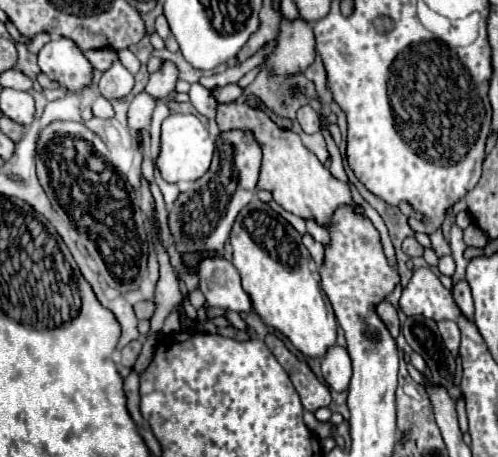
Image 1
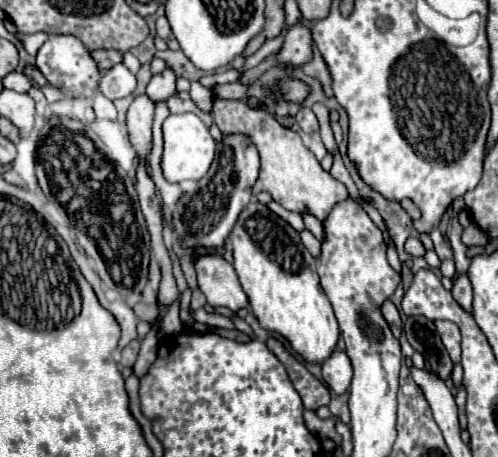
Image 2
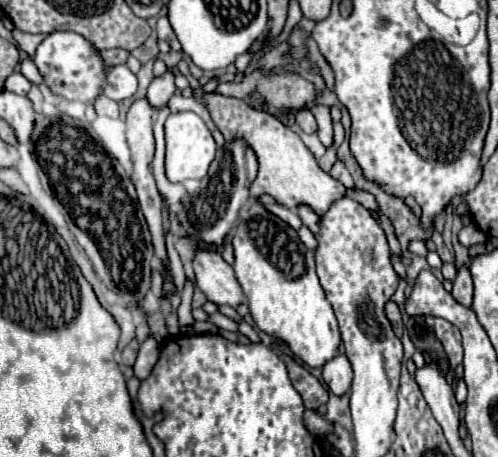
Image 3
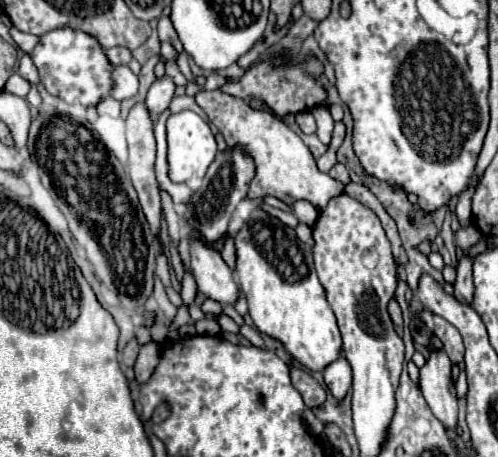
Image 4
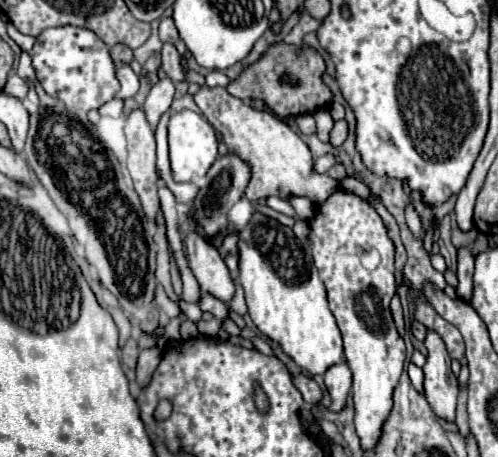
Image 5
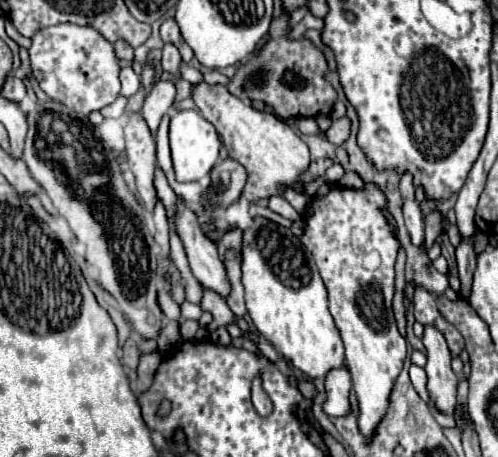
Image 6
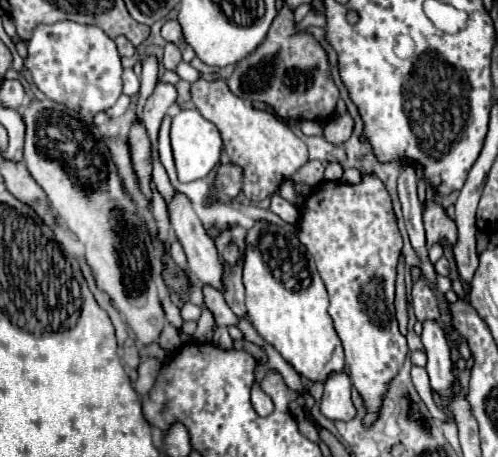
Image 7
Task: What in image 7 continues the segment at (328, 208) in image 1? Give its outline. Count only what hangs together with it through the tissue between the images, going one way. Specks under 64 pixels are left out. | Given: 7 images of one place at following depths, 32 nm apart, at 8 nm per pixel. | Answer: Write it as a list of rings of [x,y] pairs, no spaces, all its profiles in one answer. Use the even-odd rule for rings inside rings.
[[[198,78],[190,84],[190,96],[198,112],[218,126],[224,140],[224,150],[230,156],[232,164],[244,170],[242,192],[248,200],[260,202],[278,190],[282,178],[292,178],[292,174],[308,162],[306,144],[292,132],[288,123],[274,113],[256,110],[252,104],[246,104],[234,96],[224,80],[206,80]]]

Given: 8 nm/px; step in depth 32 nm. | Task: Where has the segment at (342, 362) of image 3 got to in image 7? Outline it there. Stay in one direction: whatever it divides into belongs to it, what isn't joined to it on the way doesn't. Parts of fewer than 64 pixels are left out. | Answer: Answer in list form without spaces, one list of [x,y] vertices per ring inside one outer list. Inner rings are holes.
[[[346,372],[332,374],[324,384],[324,396],[320,402],[320,412],[332,422],[348,422],[356,416],[356,406],[350,396],[352,382]]]

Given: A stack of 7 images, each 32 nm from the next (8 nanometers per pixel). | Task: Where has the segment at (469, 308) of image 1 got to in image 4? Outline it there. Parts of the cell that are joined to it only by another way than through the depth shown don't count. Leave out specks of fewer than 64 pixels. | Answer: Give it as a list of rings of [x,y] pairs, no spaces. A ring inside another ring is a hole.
[[[468,254],[460,256],[458,260],[458,278],[454,284],[454,298],[470,304],[472,302],[472,294],[474,294],[474,284],[472,284],[472,258]]]

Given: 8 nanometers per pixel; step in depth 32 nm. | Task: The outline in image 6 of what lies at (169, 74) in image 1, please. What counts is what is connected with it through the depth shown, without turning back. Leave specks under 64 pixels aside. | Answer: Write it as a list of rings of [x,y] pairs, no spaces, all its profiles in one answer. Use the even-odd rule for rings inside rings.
[[[158,80],[154,84],[152,92],[146,96],[144,106],[142,106],[142,116],[144,116],[152,136],[156,136],[158,124],[160,124],[162,116],[166,114],[166,110],[174,104],[174,98],[176,98],[174,84],[172,82],[164,82],[164,80]]]

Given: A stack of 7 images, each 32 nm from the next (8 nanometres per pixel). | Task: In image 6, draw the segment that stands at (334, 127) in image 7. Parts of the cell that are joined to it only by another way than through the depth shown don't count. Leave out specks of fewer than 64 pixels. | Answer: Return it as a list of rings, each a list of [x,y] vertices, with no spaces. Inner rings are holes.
[[[348,116],[332,120],[332,126],[326,130],[326,138],[334,146],[340,146],[342,142],[346,142],[348,136],[350,136],[350,118]]]

